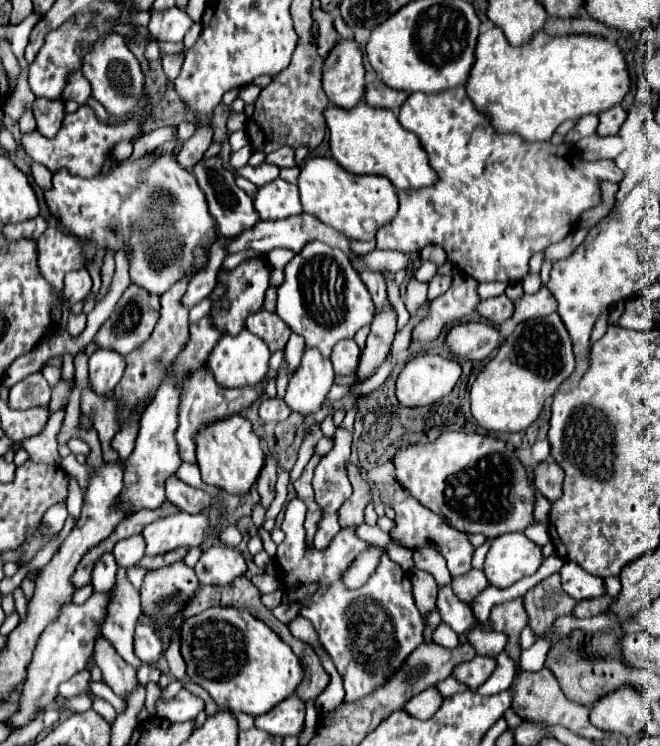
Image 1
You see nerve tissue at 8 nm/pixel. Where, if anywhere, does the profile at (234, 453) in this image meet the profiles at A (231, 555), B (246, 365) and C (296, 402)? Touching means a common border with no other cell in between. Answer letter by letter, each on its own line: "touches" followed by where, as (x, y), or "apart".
A: apart
B: apart
C: apart

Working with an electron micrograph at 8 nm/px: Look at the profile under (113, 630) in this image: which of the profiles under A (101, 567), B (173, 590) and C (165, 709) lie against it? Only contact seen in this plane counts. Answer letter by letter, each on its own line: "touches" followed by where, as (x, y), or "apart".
A: touches (115, 581)
B: touches (140, 600)
C: apart

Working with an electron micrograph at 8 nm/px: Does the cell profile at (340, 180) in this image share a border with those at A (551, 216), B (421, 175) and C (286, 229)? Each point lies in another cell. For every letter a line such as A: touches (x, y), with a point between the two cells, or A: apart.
A: touches (394, 215)
B: touches (363, 174)
C: touches (327, 224)

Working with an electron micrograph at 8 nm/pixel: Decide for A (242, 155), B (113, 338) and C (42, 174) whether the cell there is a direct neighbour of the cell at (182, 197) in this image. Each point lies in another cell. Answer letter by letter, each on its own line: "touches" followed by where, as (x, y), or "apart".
A: apart
B: touches (145, 290)
C: touches (51, 183)

